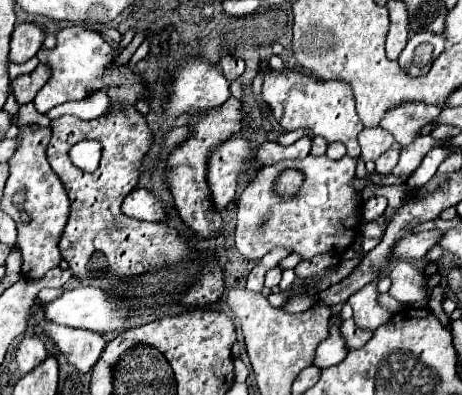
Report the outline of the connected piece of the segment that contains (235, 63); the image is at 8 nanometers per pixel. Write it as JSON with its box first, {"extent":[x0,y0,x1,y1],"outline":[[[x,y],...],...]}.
{"extent":[219,55,243,81],"outline":[[[223,55],[219,59],[219,67],[221,67],[223,75],[229,77],[229,81],[233,81],[235,77],[239,77],[243,73],[243,59],[237,59],[233,55]]]}

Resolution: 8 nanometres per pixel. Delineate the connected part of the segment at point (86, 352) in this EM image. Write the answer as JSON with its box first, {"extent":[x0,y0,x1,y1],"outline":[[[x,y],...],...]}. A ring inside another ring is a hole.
{"extent":[27,306,107,373],"outline":[[[41,306],[33,309],[33,313],[29,315],[27,329],[45,333],[55,343],[55,347],[67,357],[67,361],[83,373],[91,371],[91,367],[95,365],[95,361],[99,359],[107,343],[101,333],[91,333],[87,329],[71,329],[71,327],[55,325],[53,321],[47,321]]]}

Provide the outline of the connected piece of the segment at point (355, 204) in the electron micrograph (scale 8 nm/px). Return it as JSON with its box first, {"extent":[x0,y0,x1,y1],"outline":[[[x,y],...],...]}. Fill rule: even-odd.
{"extent":[235,155,363,261],"outline":[[[307,155],[305,159],[287,159],[275,165],[263,165],[239,195],[235,231],[237,251],[247,259],[257,261],[275,247],[285,247],[287,251],[301,255],[303,261],[321,253],[341,257],[363,233],[363,201],[353,185],[355,167],[357,159],[349,155],[339,161],[329,159],[327,155]],[[283,169],[301,169],[305,173],[303,187],[293,199],[281,199],[273,193],[273,181]]]}

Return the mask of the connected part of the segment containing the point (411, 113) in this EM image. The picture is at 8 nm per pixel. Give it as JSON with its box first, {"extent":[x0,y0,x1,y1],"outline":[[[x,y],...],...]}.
{"extent":[381,103,441,149],"outline":[[[411,103],[397,109],[391,109],[383,121],[381,127],[389,131],[401,149],[411,145],[425,125],[429,125],[433,119],[437,119],[441,113],[439,107],[425,105],[425,103]]]}

